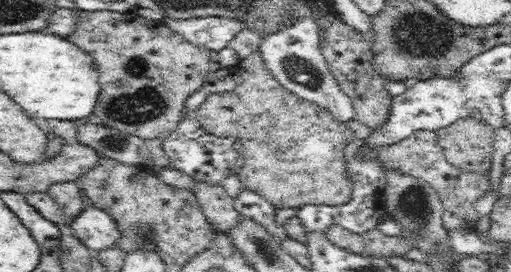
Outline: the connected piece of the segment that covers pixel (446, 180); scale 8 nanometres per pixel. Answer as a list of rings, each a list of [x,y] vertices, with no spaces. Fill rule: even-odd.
[[[416,130],[400,142],[392,144],[376,145],[363,142],[358,143],[357,146],[356,157],[362,159],[362,161],[378,163],[384,173],[388,174],[390,171],[396,171],[402,175],[422,179],[432,185],[432,188],[439,194],[444,207],[442,217],[444,231],[464,230],[464,232],[476,232],[481,214],[476,210],[475,202],[484,190],[490,188],[491,184],[488,176],[479,175],[478,173],[464,173],[452,167],[444,158],[442,149],[436,145],[434,131]]]

